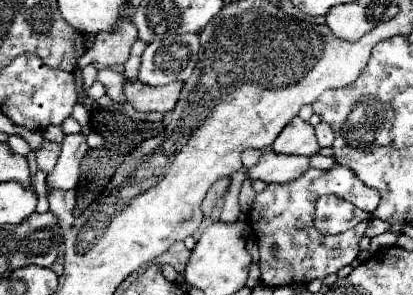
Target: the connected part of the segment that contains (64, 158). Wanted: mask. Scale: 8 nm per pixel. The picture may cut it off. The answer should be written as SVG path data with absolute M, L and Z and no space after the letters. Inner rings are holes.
M82 133L66 135L66 139L62 141L62 153L58 157L58 163L54 171L46 177L46 191L74 189L78 185L78 167L86 151L88 143Z

